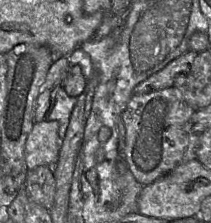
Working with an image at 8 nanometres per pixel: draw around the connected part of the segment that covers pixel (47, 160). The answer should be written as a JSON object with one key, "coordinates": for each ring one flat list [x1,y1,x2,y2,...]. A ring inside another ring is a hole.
{"coordinates":[[55,128,32,130,24,143,23,158,27,175,40,166,53,167,57,158]]}

